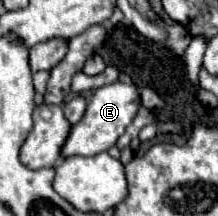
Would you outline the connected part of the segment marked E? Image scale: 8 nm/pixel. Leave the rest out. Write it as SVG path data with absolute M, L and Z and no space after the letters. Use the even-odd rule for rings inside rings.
M114 82L114 84L106 84L98 90L94 90L86 114L82 116L82 120L78 124L72 126L64 146L62 146L62 158L70 158L70 156L96 156L100 152L106 152L110 146L116 144L116 140L124 134L126 126L132 122L132 118L136 116L136 110L140 106L140 96L134 84L124 84L124 82Z

